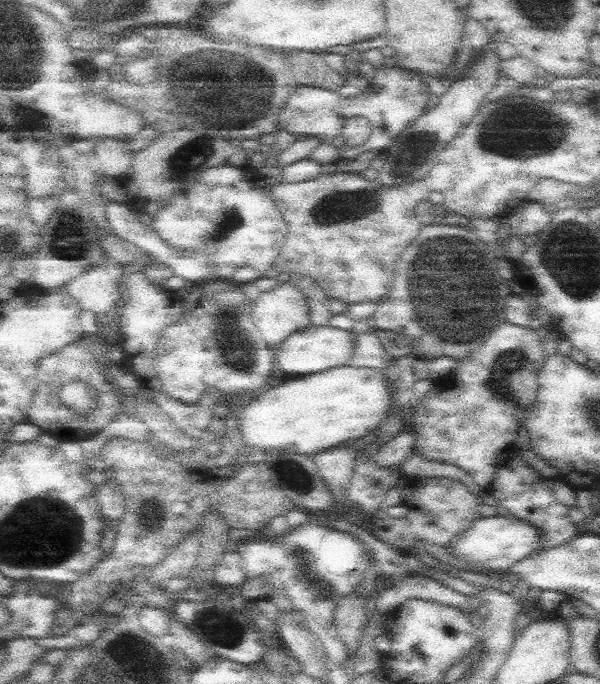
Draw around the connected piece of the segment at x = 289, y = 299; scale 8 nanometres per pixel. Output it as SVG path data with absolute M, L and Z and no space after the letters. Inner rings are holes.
M289 281L279 282L282 286L276 286L268 291L262 292L256 301L253 301L251 318L261 333L263 340L274 350L287 340L292 334L306 329L310 325L307 306L307 297L302 290L296 288Z

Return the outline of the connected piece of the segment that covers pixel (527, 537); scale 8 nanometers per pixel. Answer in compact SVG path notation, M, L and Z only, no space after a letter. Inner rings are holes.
M505 514L491 517L480 517L471 527L458 535L446 550L452 552L458 560L472 564L472 566L482 566L490 570L508 571L510 566L528 558L535 550L540 549L544 543L544 538L540 530L516 516Z

